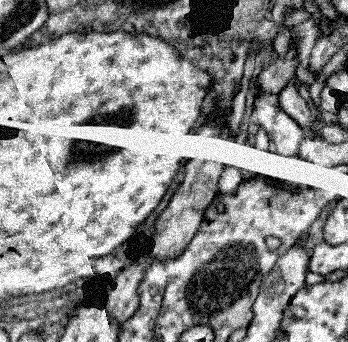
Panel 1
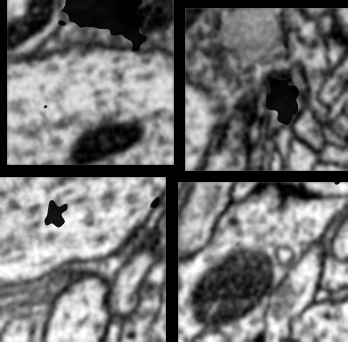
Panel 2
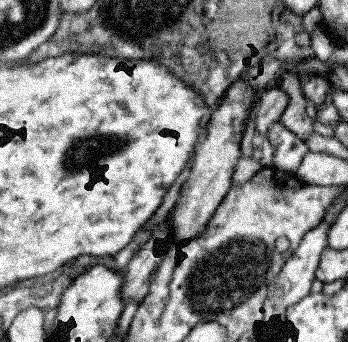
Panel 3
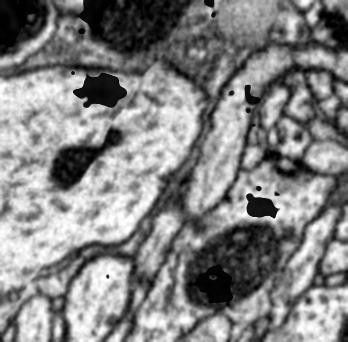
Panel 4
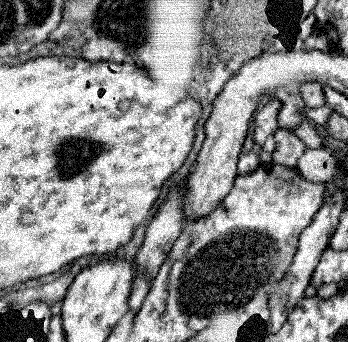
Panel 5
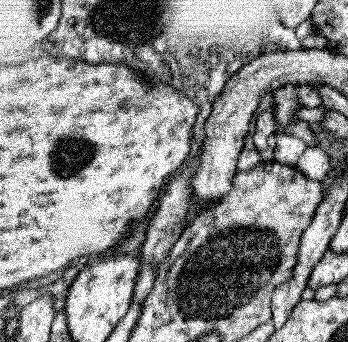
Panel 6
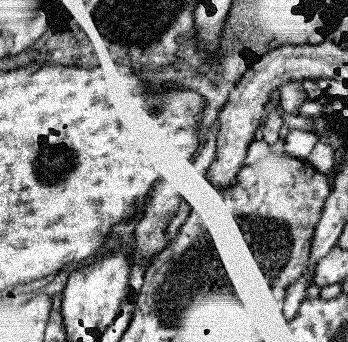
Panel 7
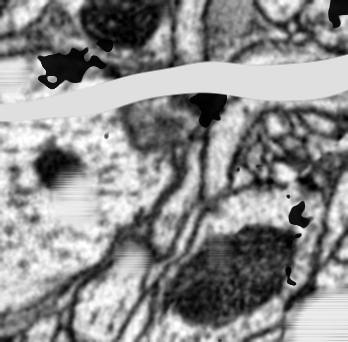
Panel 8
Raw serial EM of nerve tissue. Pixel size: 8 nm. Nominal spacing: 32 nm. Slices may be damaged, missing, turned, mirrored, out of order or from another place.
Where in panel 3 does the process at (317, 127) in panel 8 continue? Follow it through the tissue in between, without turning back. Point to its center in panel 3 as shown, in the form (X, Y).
(347, 110)

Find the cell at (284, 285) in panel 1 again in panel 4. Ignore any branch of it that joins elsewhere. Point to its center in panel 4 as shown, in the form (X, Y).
(298, 277)

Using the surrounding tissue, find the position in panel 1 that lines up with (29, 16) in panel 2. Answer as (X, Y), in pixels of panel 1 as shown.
(18, 9)

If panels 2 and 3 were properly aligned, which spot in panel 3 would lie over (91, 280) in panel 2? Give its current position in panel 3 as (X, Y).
(100, 275)

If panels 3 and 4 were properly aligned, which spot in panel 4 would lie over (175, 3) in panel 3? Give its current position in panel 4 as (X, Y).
(170, 12)

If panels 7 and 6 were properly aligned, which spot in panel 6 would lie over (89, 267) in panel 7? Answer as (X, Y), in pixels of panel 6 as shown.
(101, 260)

